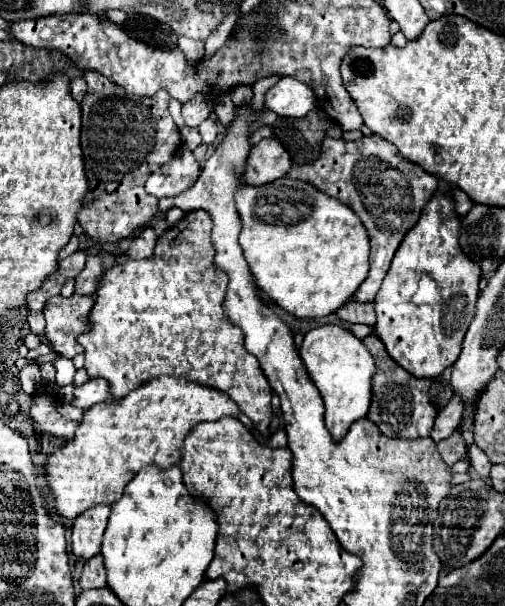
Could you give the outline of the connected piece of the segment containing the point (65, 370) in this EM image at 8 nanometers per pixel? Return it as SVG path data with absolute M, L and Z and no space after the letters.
M58 357L58 359L54 361L54 367L56 367L56 383L58 383L60 387L64 387L64 385L74 385L76 367L74 367L72 359Z

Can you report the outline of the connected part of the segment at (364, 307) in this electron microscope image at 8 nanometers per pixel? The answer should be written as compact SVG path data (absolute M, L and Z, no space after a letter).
M348 301L346 305L342 305L336 313L340 319L350 321L350 323L366 323L366 325L374 325L376 323L376 311L374 311L374 303L366 301Z

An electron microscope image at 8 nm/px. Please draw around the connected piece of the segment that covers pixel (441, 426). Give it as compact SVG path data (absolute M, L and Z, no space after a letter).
M452 395L452 399L436 417L432 439L434 441L448 439L456 431L456 427L462 423L462 415L464 415L464 401L458 395Z

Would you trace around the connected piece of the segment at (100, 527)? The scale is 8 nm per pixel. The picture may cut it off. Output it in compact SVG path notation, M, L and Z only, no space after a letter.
M96 505L74 519L72 525L72 553L80 559L90 559L100 553L102 535L108 523L110 507Z

